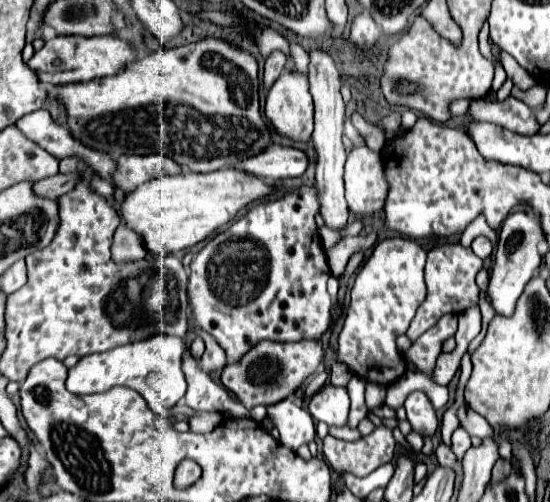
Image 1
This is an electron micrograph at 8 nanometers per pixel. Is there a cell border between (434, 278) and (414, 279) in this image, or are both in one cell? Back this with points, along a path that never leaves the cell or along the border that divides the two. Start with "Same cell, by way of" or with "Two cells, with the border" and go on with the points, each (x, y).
Two cells, with the border (405, 334), (419, 306), (427, 298), (424, 271), (428, 252)

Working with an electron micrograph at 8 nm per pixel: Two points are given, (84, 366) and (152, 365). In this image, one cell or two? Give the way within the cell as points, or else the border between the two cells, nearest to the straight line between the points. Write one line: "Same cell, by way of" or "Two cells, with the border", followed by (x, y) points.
Same cell, by way of (108, 379), (124, 366)

